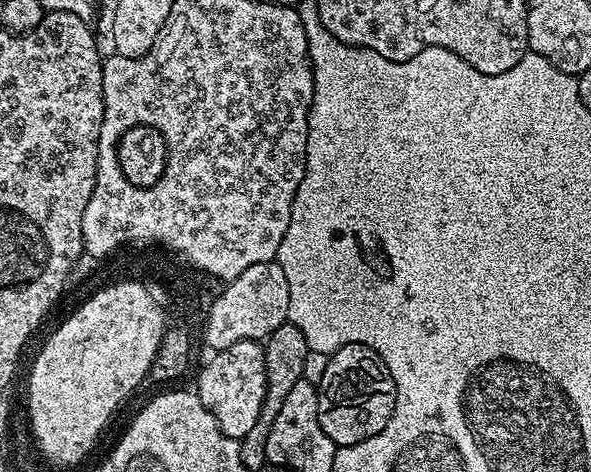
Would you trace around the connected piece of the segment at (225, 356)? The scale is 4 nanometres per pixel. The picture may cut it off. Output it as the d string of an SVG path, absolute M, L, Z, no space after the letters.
M258 340L235 341L227 349L210 354L209 364L201 371L197 379L195 394L201 398L203 405L219 421L219 429L227 437L240 441L247 437L247 432L259 421L259 409L263 409L263 397L267 385L267 365L265 348Z

